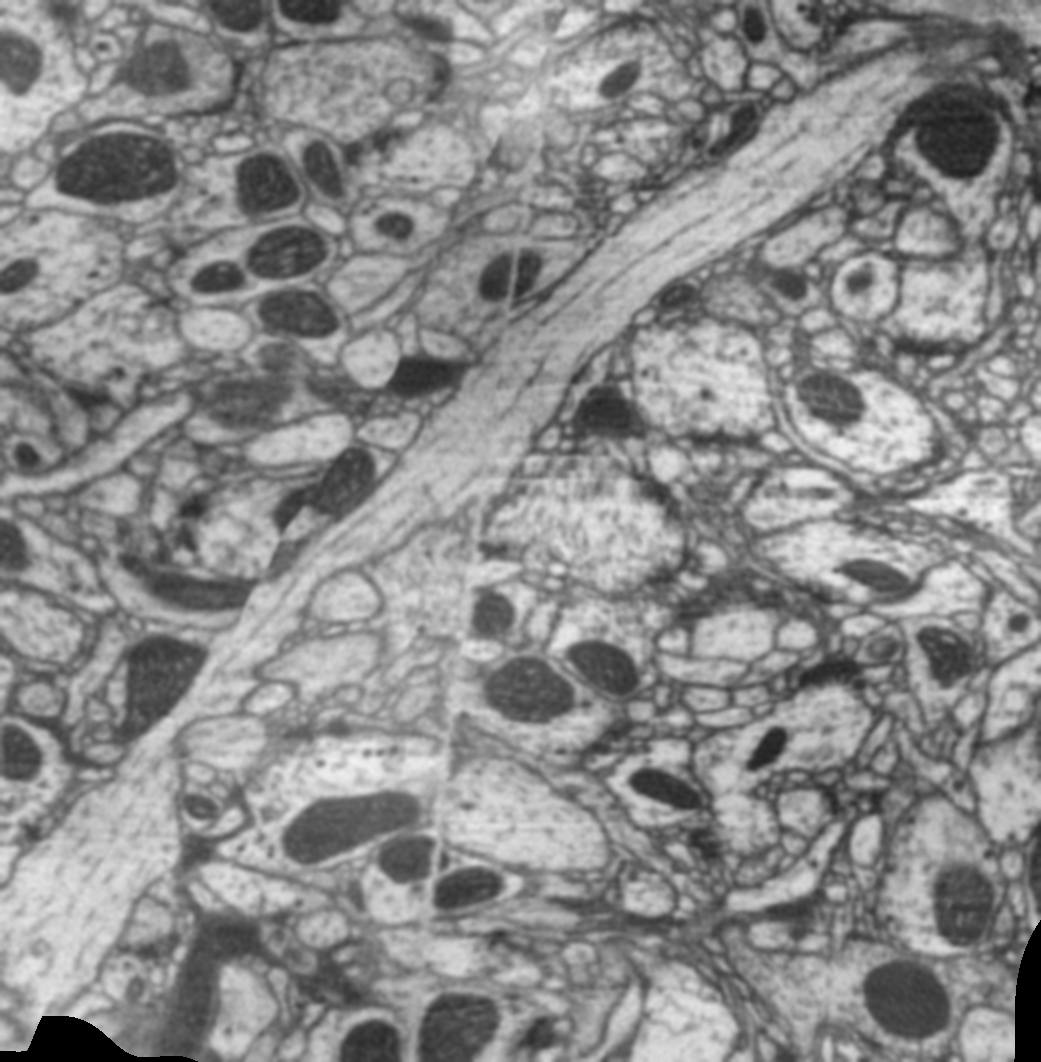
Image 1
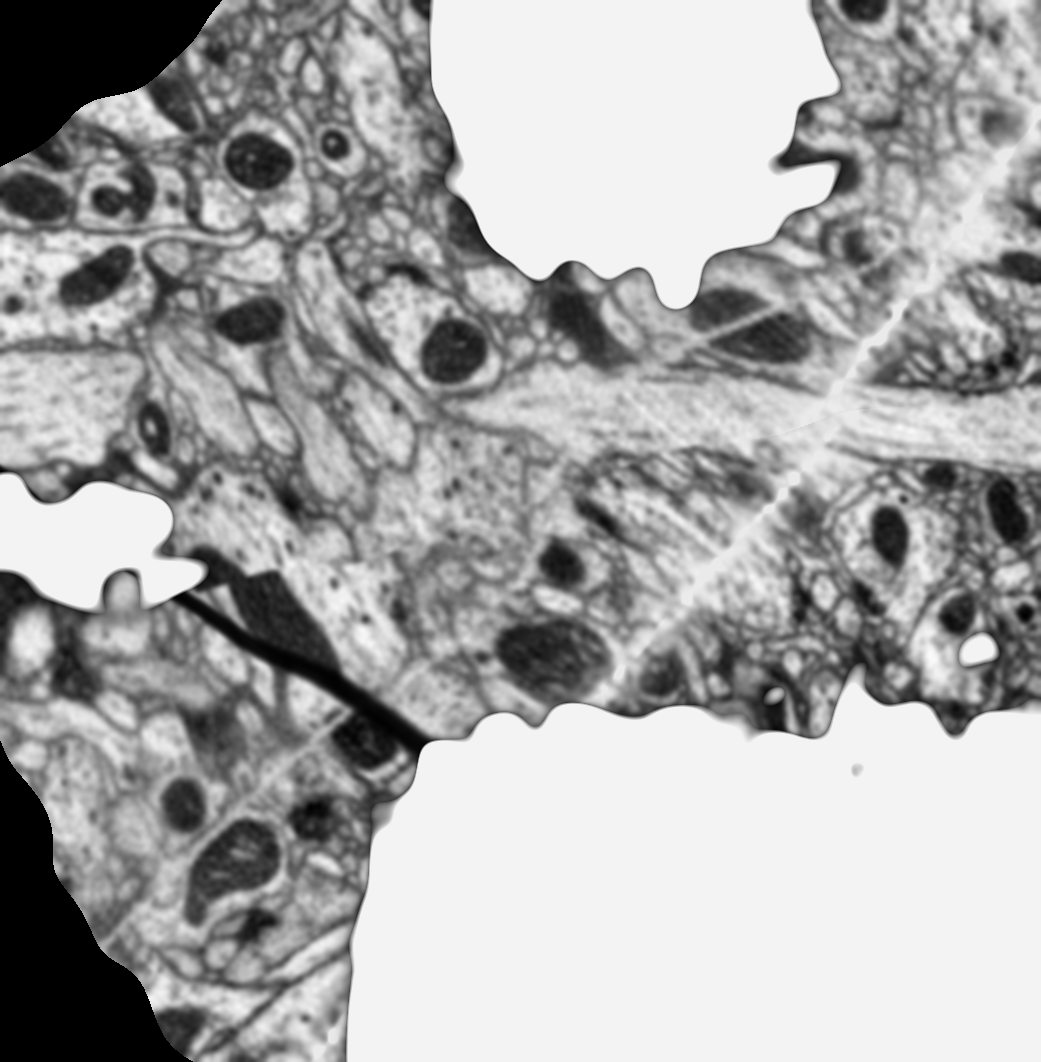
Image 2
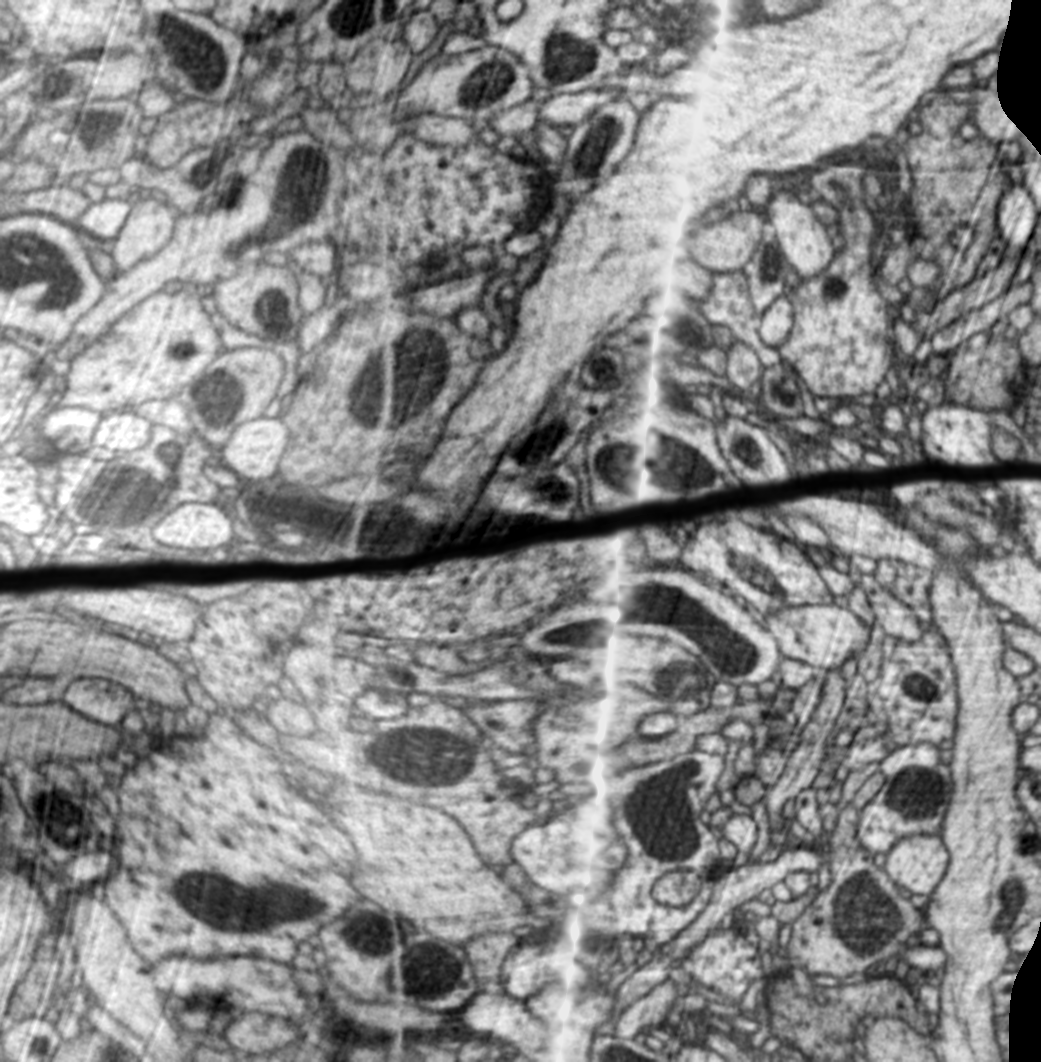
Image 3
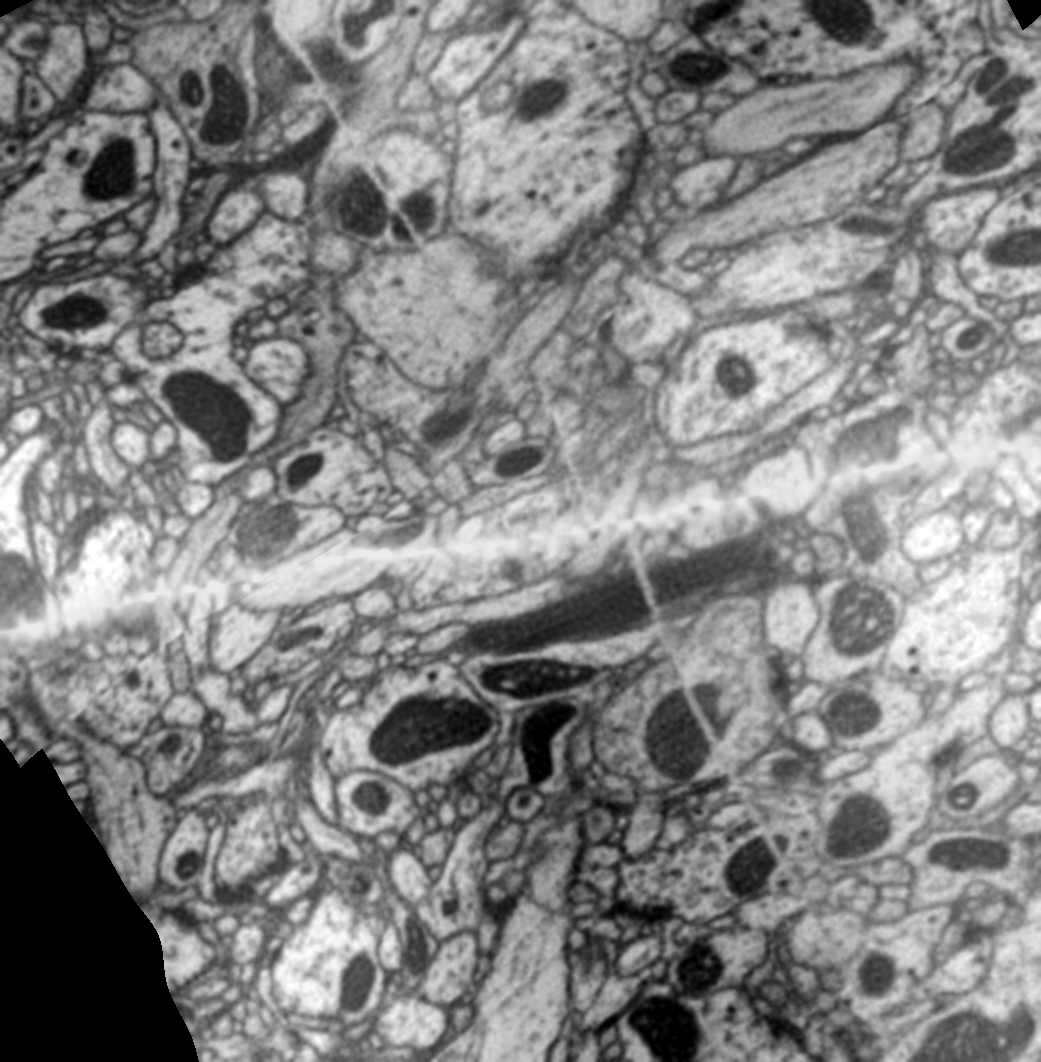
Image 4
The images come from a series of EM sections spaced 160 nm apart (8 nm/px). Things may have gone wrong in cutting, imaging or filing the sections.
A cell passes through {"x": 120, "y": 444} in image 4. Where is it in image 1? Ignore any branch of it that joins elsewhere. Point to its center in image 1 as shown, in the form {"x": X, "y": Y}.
{"x": 806, "y": 812}

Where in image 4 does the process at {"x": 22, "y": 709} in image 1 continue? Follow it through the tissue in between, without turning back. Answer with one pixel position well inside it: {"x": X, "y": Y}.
{"x": 924, "y": 124}

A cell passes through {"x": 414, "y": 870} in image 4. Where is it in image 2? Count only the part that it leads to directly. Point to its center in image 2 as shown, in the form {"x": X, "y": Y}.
{"x": 1006, "y": 580}

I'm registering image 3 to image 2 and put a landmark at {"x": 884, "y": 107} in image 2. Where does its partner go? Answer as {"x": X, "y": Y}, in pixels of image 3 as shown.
{"x": 279, "y": 105}

